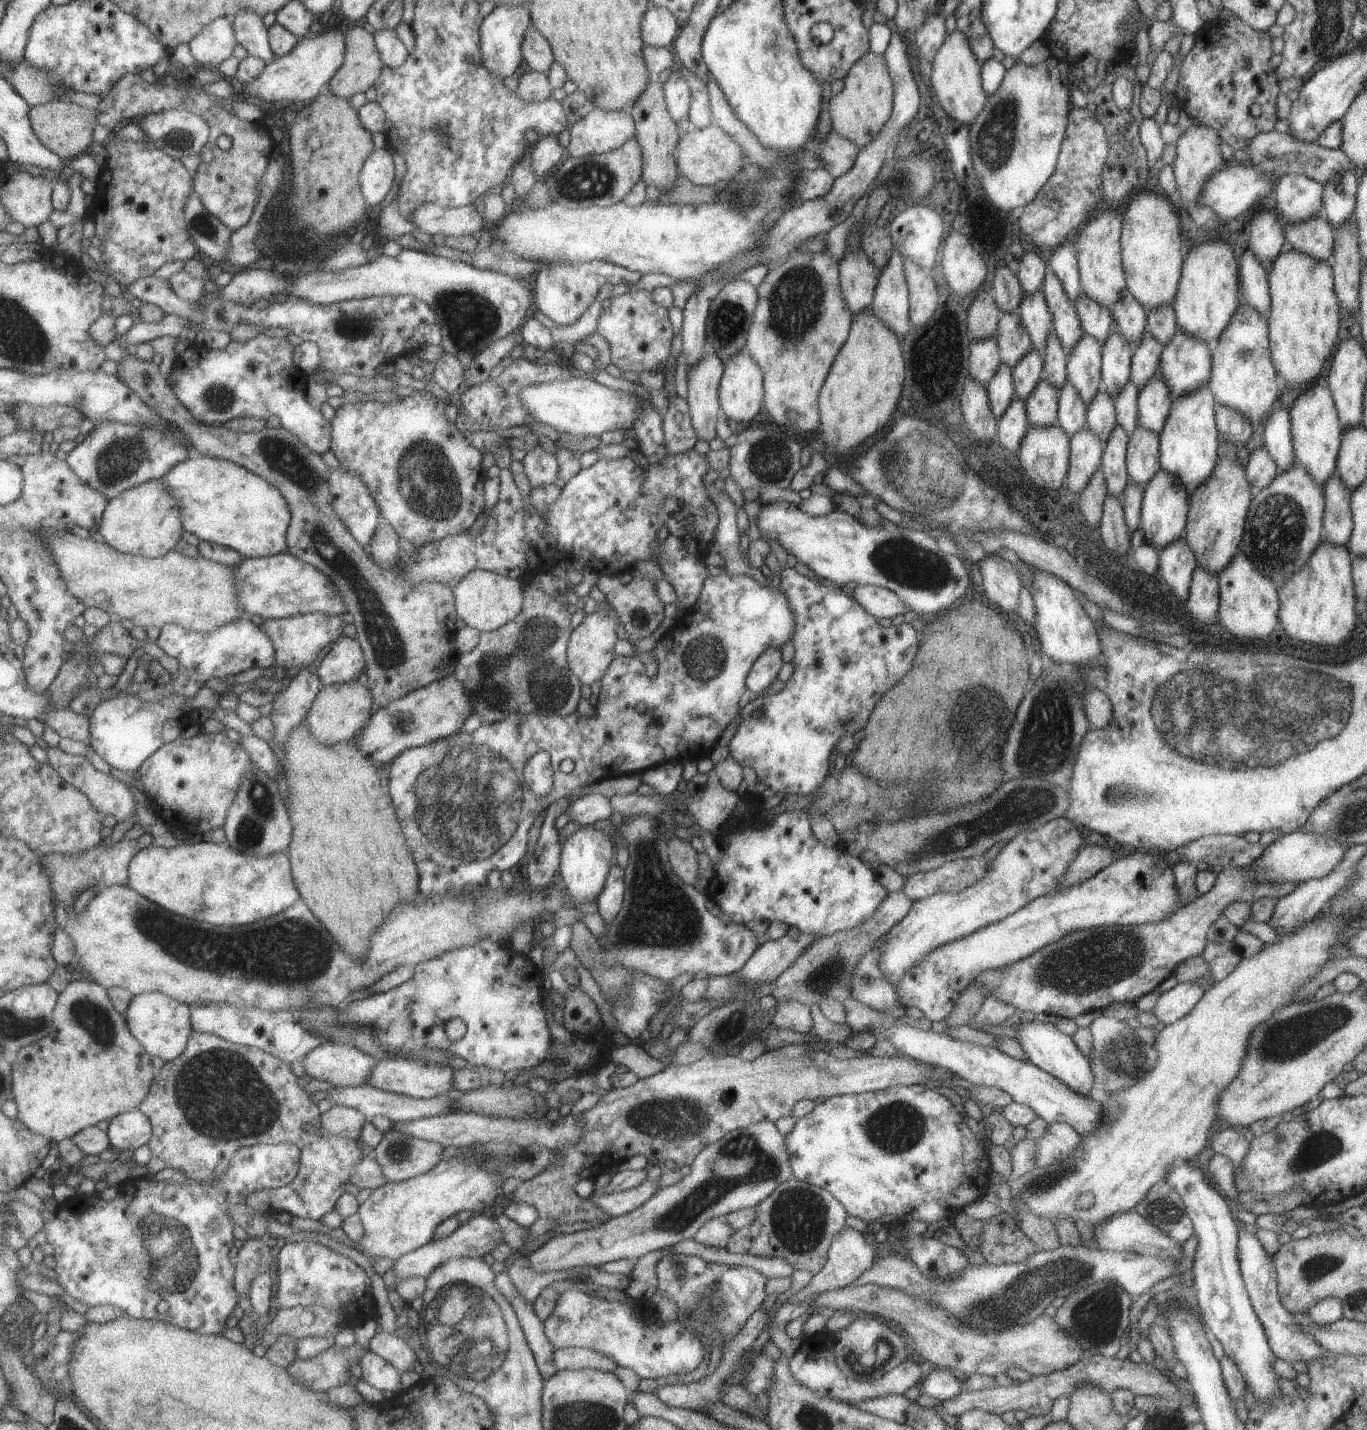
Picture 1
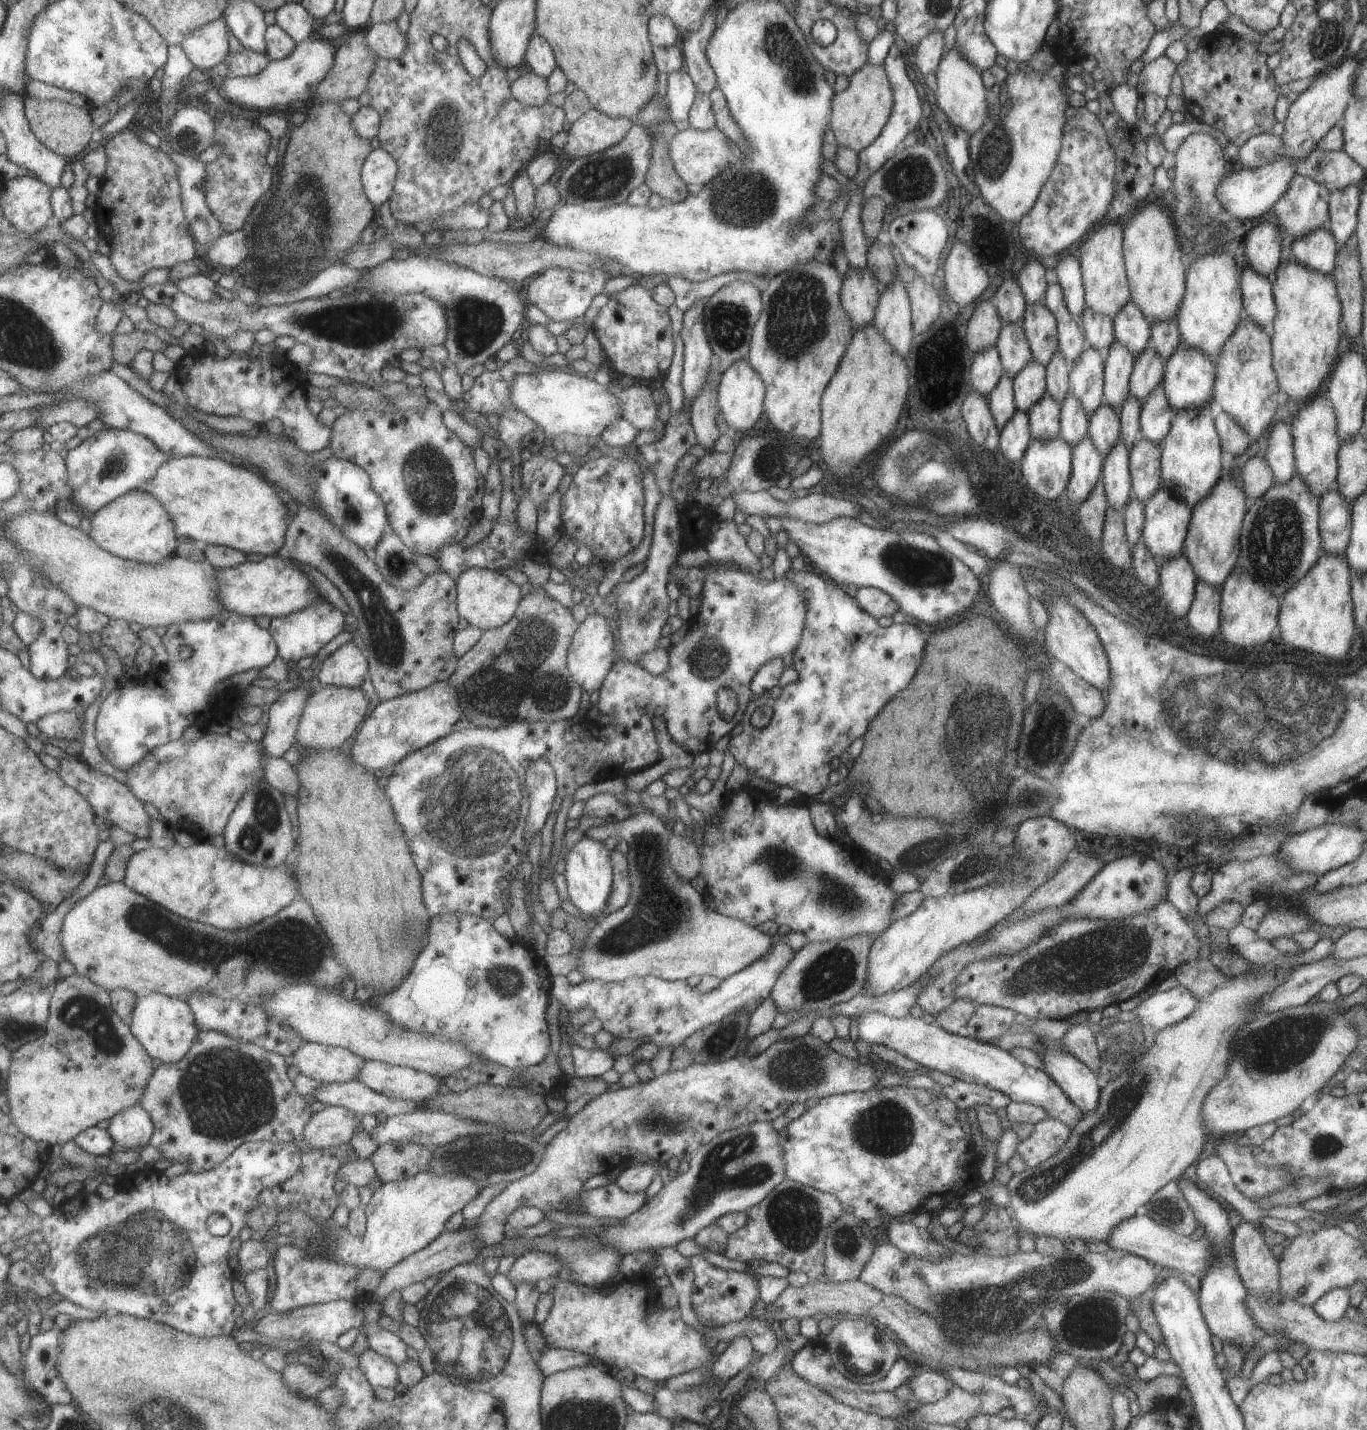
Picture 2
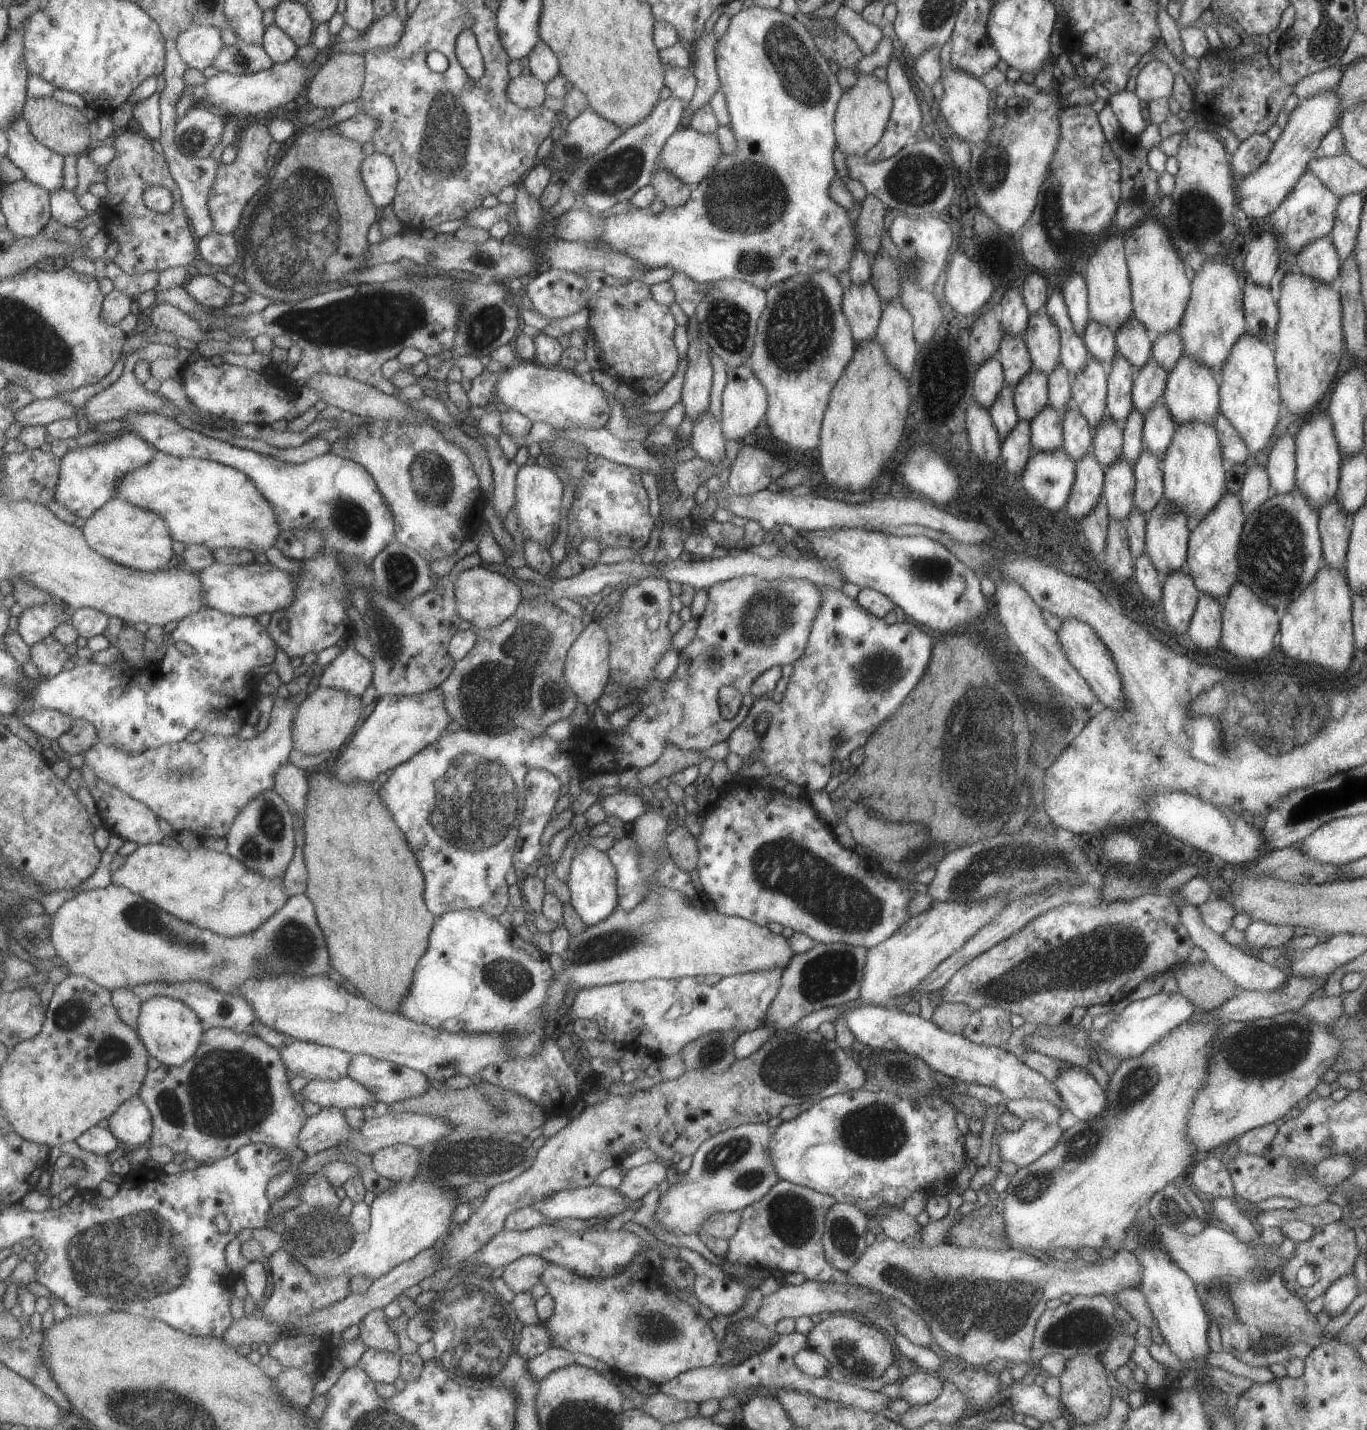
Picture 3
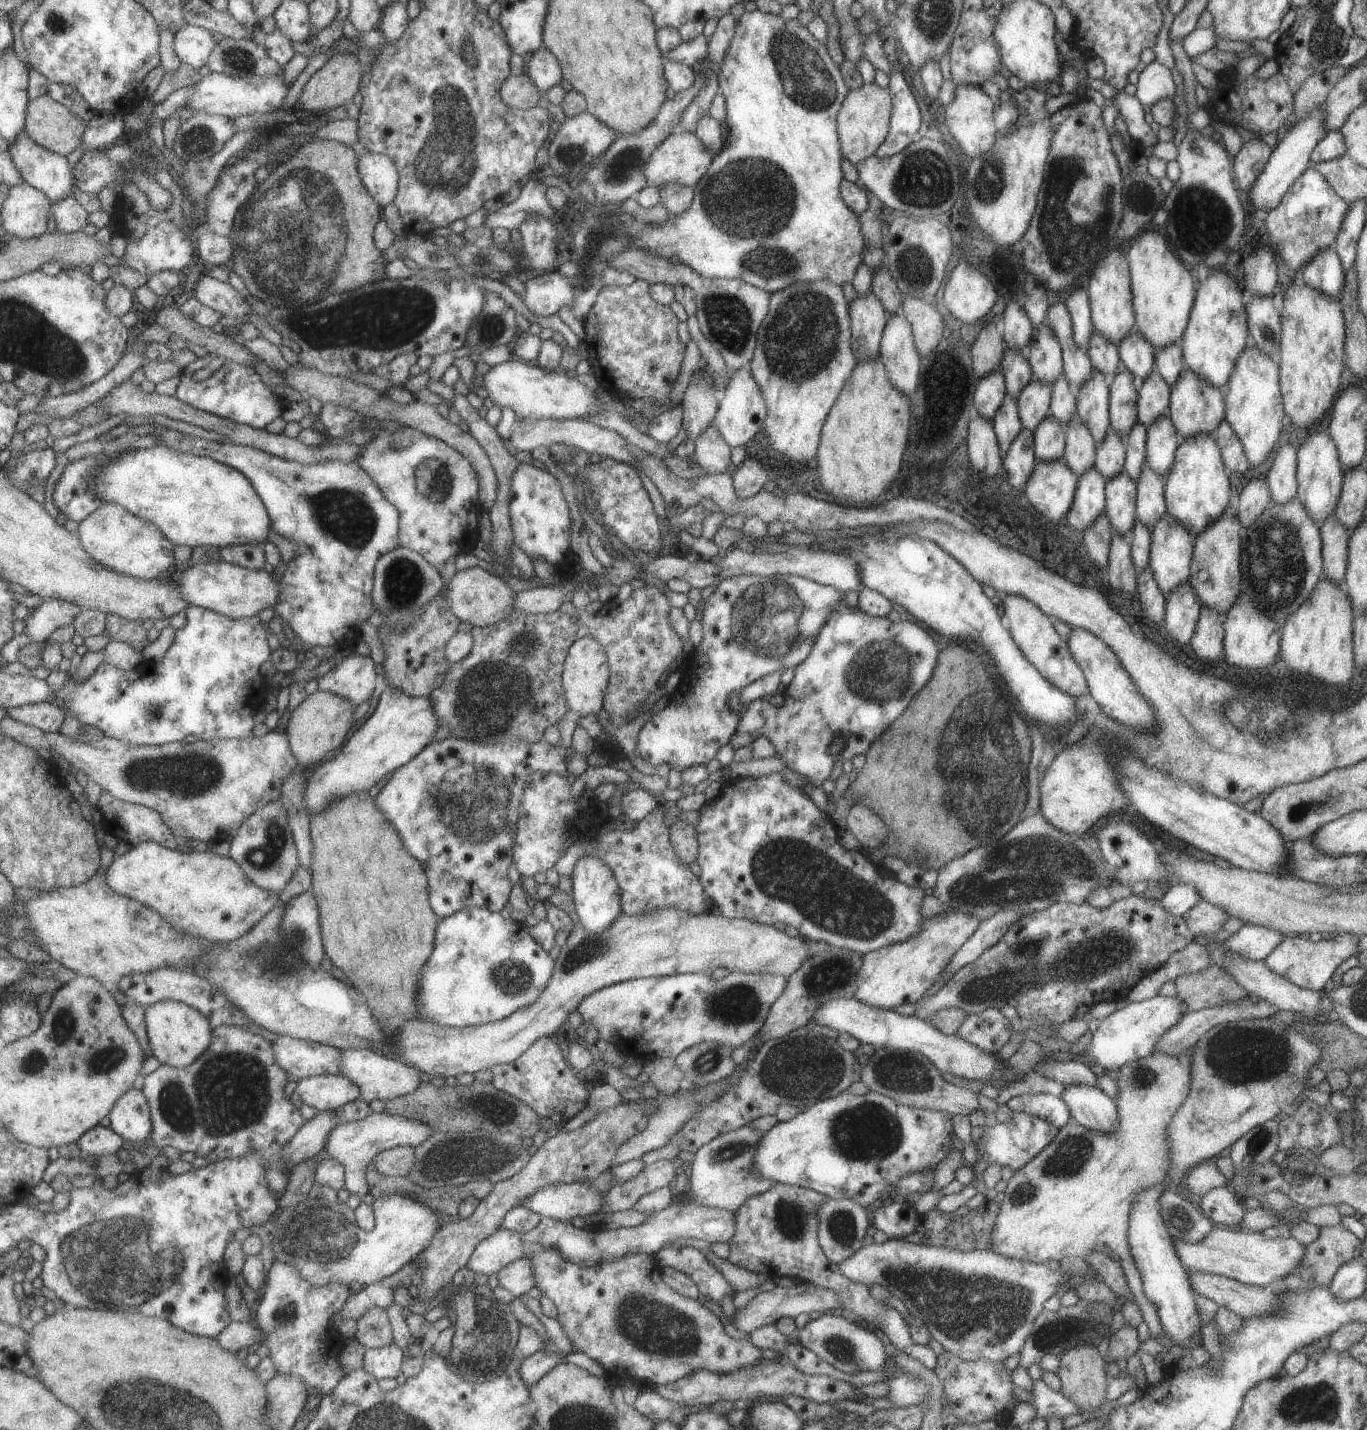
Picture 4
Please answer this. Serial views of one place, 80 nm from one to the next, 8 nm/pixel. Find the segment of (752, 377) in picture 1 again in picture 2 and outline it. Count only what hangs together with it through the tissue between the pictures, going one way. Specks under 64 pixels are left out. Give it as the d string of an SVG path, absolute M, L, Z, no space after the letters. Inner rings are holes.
M745 358L736 360L721 372L717 390L718 408L730 435L736 436L757 422L764 410L764 382Z

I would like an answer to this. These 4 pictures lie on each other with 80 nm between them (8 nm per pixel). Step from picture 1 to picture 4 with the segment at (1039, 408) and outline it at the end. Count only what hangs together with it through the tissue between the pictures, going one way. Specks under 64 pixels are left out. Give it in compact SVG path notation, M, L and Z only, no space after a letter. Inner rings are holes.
M1047 415L1032 430L1033 450L1037 461L1061 459L1064 453L1065 425Z

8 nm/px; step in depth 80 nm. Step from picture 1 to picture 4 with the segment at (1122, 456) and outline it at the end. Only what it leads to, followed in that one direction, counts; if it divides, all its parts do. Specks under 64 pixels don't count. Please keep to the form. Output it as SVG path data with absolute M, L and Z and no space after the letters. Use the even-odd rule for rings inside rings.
M1125 469L1105 479L1104 497L1104 513L1108 516L1112 532L1128 537L1130 528L1136 521L1136 484Z

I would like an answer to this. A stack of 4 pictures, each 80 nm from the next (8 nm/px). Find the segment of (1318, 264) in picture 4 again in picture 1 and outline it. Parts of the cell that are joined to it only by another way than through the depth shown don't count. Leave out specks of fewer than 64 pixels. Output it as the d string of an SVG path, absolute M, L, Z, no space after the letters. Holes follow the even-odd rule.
M1323 214L1304 221L1284 223L1284 237L1292 249L1325 261L1330 266L1333 260L1334 229Z

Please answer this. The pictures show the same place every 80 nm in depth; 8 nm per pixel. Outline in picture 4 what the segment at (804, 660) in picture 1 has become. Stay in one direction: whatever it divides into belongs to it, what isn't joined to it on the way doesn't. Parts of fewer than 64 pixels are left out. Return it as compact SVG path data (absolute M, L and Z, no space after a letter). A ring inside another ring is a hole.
M839 599L832 606L828 617L825 619L825 622L822 622L820 629L817 631L808 655L794 668L793 678L783 691L784 699L782 705L779 707L771 705L769 702L764 702L761 699L752 700L745 708L741 708L738 725L734 733L730 736L728 743L731 744L733 749L737 749L740 746L751 744L753 740L759 736L765 736L773 745L776 752L775 756L779 756L787 768L790 768L793 772L797 772L799 776L805 776L808 782L811 782L813 786L819 786L823 780L829 778L829 772L831 772L831 766L833 766L833 758L831 758L831 754L829 754L829 744L831 744L831 740L837 737L844 740L840 753L842 761L846 759L851 760L851 758L857 754L864 755L874 738L883 733L888 727L888 724L891 724L891 722L905 711L905 707L909 704L913 694L919 692L920 688L930 679L934 666L937 664L937 656L939 656L937 644L935 644L933 638L931 638L921 626L910 621L907 622L907 620L894 623L889 621L887 617L872 617L859 610L857 606L850 607L843 599Z

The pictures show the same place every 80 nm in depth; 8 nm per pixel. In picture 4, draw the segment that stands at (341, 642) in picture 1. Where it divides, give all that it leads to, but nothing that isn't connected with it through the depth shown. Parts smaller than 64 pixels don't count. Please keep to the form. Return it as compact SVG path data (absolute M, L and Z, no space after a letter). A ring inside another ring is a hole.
M353 653L341 660L318 681L324 691L340 694L353 704L361 706L377 688L380 666L373 658Z

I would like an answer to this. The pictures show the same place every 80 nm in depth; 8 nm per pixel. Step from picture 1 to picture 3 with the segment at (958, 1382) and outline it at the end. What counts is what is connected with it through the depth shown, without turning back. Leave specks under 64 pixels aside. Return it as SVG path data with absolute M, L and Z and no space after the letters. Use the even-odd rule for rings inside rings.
M918 1371L900 1379L904 1400L910 1405L924 1405L935 1400L942 1391L943 1381L930 1371Z

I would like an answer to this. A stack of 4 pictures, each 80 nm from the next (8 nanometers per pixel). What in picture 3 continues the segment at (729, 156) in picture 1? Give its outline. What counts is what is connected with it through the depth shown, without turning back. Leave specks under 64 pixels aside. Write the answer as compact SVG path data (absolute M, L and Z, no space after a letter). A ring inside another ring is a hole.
M689 126L675 129L665 139L655 169L667 169L686 185L701 182L722 155L715 132L701 134Z

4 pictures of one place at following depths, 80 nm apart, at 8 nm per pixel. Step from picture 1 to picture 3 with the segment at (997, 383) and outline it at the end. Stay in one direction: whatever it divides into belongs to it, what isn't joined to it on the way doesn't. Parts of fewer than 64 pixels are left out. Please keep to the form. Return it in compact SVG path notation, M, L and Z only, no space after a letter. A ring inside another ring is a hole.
M1003 383L997 396L988 408L993 426L1000 436L1000 440L1015 426L1018 416L1013 404L1012 387Z

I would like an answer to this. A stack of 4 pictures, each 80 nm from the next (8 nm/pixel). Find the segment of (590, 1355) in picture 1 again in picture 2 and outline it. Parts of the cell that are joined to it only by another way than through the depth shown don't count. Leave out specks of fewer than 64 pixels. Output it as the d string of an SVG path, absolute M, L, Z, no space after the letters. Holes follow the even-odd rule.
M547 1348L541 1356L535 1357L535 1362L544 1376L547 1376L557 1371L591 1365L592 1358L578 1350Z

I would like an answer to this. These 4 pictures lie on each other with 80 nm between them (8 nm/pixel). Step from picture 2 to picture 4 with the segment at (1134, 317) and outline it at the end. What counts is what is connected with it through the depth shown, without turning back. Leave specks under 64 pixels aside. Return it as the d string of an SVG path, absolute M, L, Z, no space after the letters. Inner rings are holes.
M1136 328L1121 338L1116 347L1121 367L1134 374L1136 382L1142 382L1154 368L1154 348Z

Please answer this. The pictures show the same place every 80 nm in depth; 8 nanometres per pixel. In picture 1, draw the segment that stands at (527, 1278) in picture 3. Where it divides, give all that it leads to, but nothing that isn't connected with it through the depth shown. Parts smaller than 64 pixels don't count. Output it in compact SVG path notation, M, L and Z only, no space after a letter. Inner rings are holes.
M768 1120L752 1122L743 1129L725 1133L703 1147L690 1164L690 1173L677 1183L659 1189L631 1212L609 1217L592 1229L550 1236L539 1248L525 1255L526 1263L542 1273L573 1267L598 1267L625 1258L634 1261L680 1240L693 1239L695 1231L713 1217L755 1207L778 1184L793 1177L784 1136Z

